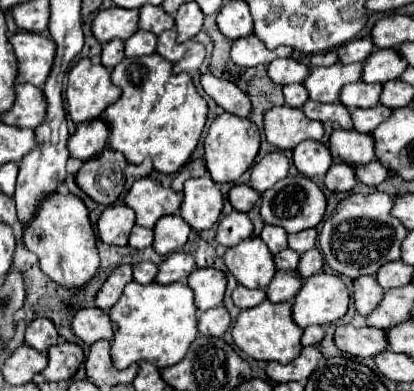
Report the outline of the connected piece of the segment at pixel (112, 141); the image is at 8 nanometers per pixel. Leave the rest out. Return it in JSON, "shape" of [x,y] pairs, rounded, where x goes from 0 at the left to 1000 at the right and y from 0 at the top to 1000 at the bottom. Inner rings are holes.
{"shape":[[[382,136],[290,156],[266,202],[295,228],[295,248],[246,294],[266,325],[261,381],[295,391],[324,422],[362,407],[382,442],[435,437],[478,371],[502,289],[502,269],[478,243],[464,202],[449,187],[420,192],[411,161]]]}

